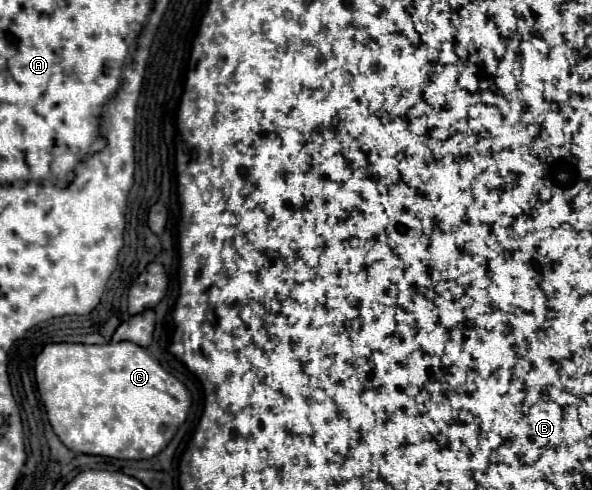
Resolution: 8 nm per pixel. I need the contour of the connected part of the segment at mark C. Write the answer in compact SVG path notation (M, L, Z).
M131 341L105 345L51 343L35 359L35 381L53 431L75 453L111 459L151 459L173 439L191 407L187 387Z

